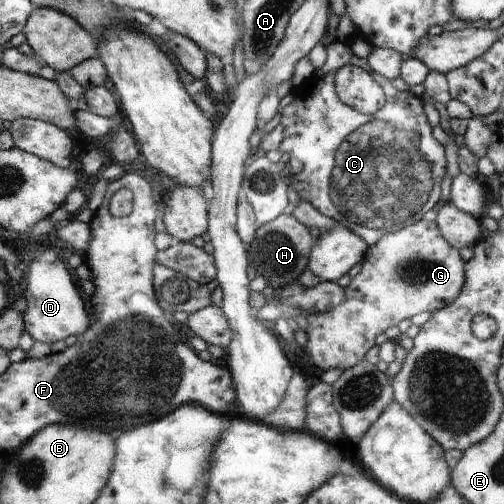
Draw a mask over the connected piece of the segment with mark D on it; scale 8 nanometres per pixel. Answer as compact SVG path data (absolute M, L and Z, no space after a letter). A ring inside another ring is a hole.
M52 247L46 248L37 259L32 260L25 268L27 290L25 299L27 310L23 315L25 332L36 342L54 344L58 340L76 337L90 327L88 312L84 310L84 300L66 268L66 264L56 256Z

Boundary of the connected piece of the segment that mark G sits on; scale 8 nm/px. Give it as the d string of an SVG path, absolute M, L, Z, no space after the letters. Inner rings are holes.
M418 219L414 224L384 234L364 259L362 270L343 288L344 302L323 313L310 313L306 320L307 342L304 350L318 368L351 369L367 360L376 338L392 326L400 326L416 314L434 313L459 296L464 286L464 260L444 238L436 222Z

